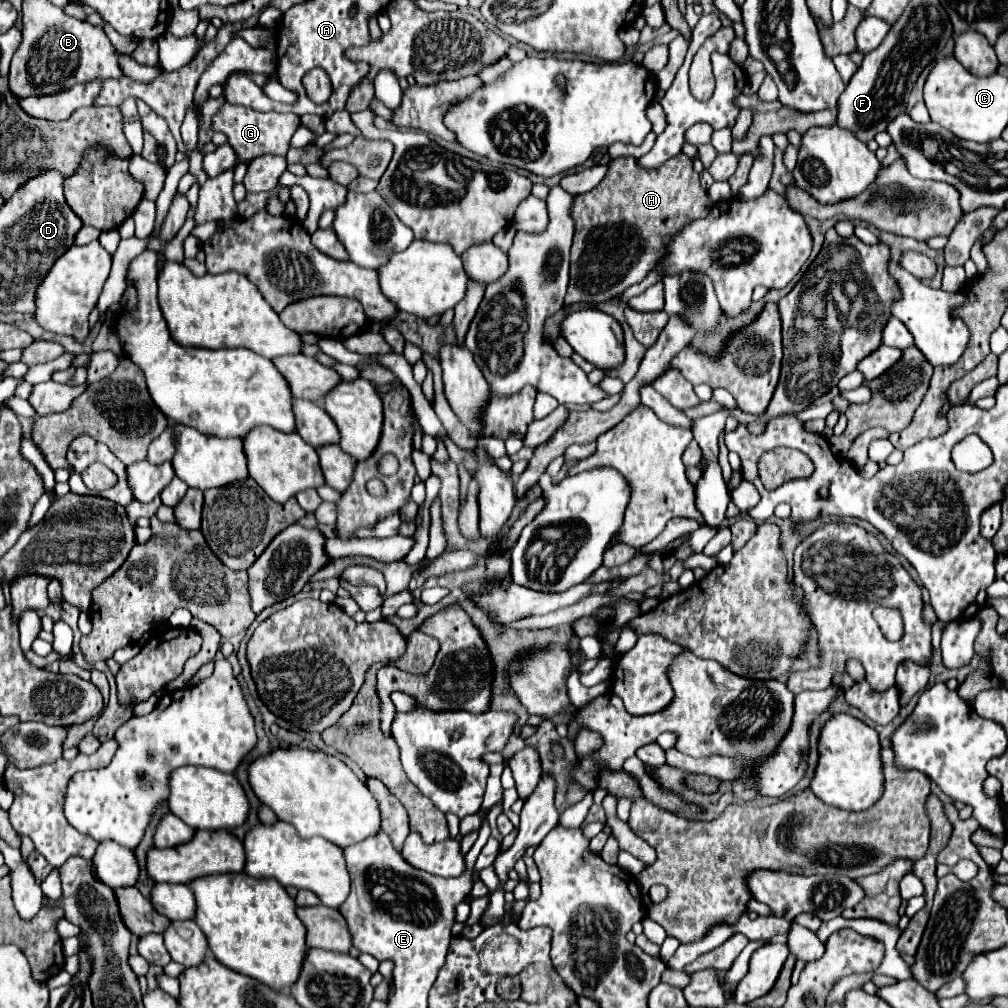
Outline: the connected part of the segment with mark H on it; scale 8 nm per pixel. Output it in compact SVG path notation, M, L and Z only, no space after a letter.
M686 154L674 156L658 172L642 172L634 158L610 160L602 182L574 200L576 232L566 304L606 302L620 296L628 286L642 282L666 254L666 242L692 220L706 218L712 206Z

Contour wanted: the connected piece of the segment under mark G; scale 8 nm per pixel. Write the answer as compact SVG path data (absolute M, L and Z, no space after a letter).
M224 104L212 118L212 130L222 132L228 136L228 144L236 152L238 164L248 164L250 160L264 156L264 154L278 154L286 156L290 148L290 138L296 132L300 124L300 116L296 114L278 114L278 112L254 112L244 106L234 106L234 104Z

